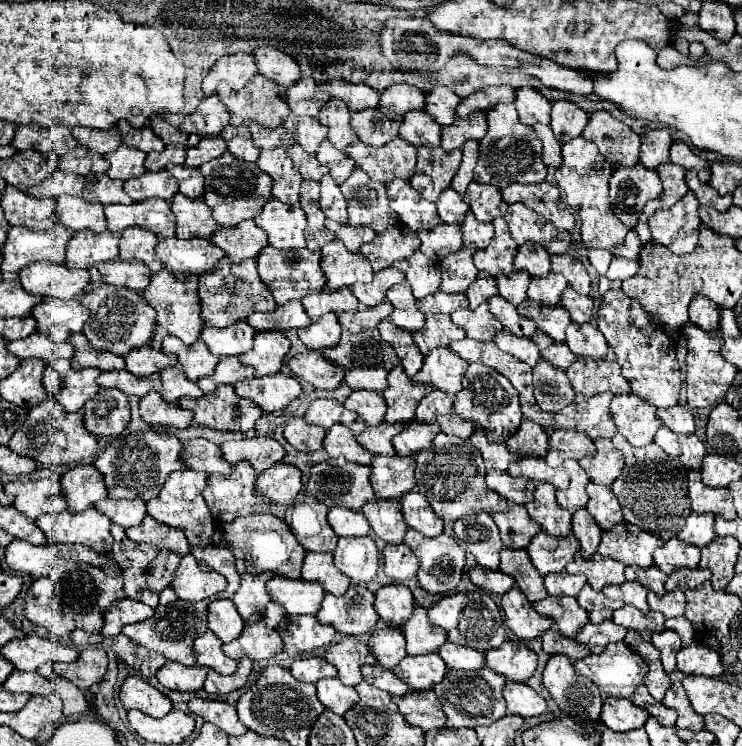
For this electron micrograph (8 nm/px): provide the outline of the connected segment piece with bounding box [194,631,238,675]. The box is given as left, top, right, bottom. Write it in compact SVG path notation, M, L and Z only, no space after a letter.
M206 631L194 641L194 651L196 651L198 665L206 665L218 671L220 675L232 675L236 671L238 663L222 653L222 641L210 631Z

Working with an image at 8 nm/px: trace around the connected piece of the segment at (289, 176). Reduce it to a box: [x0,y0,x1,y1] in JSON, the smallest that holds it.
[256,149,302,203]

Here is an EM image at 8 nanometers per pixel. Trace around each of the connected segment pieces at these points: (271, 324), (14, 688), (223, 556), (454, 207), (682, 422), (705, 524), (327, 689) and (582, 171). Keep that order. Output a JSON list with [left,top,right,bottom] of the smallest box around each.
[[246,301,312,331],[4,671,52,695],[190,547,238,597],[436,187,470,225],[656,405,694,435],[676,513,716,547],[316,679,358,715],[556,137,628,249]]

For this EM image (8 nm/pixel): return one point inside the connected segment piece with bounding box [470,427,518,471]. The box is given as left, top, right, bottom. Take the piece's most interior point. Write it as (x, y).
(496, 455)

